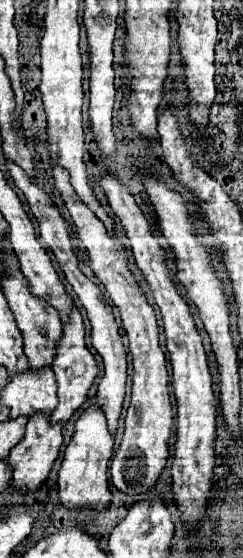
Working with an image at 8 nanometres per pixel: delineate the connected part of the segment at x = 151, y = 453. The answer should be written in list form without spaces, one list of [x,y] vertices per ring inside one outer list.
[[[53,165],[53,179],[71,213],[71,219],[77,227],[77,235],[89,253],[91,269],[97,275],[97,279],[105,285],[111,301],[119,309],[123,329],[129,337],[129,351],[133,357],[133,391],[131,391],[131,403],[125,417],[125,435],[121,447],[117,449],[111,461],[111,483],[113,487],[135,495],[151,489],[157,483],[165,467],[165,461],[169,457],[167,439],[171,433],[173,409],[171,409],[169,387],[167,387],[165,353],[159,345],[157,317],[153,307],[147,303],[147,297],[141,291],[135,275],[129,269],[127,251],[121,247],[119,235],[109,235],[105,223],[89,207],[85,207],[81,199],[77,199],[75,189],[71,187],[69,181],[69,173],[61,165]]]

